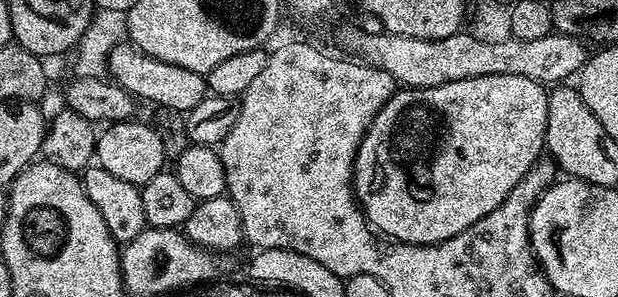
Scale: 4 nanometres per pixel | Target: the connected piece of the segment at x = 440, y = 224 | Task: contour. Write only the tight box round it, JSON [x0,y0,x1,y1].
[353,76,549,246]

